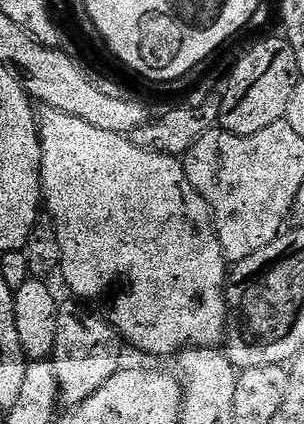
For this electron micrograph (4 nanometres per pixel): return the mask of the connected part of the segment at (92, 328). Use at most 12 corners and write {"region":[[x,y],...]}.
{"region":[[68,299],[50,360],[60,405],[122,368],[111,320]]}

